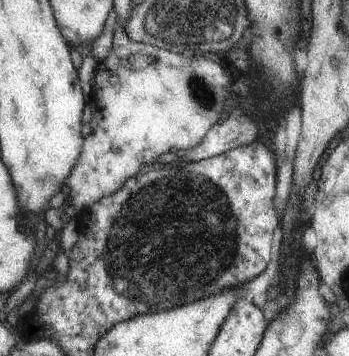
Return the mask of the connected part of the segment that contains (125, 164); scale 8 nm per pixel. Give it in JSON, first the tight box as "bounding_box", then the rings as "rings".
{"bounding_box":[64,22,229,211],"rings":[[[115,22],[111,48],[103,61],[97,63],[90,104],[91,132],[84,138],[77,163],[64,179],[67,203],[79,211],[103,196],[111,195],[127,179],[139,173],[142,166],[153,163],[161,153],[177,149],[190,150],[203,139],[204,133],[225,111],[229,77],[209,59],[192,58],[155,46],[132,42],[124,32],[124,25]]]}

